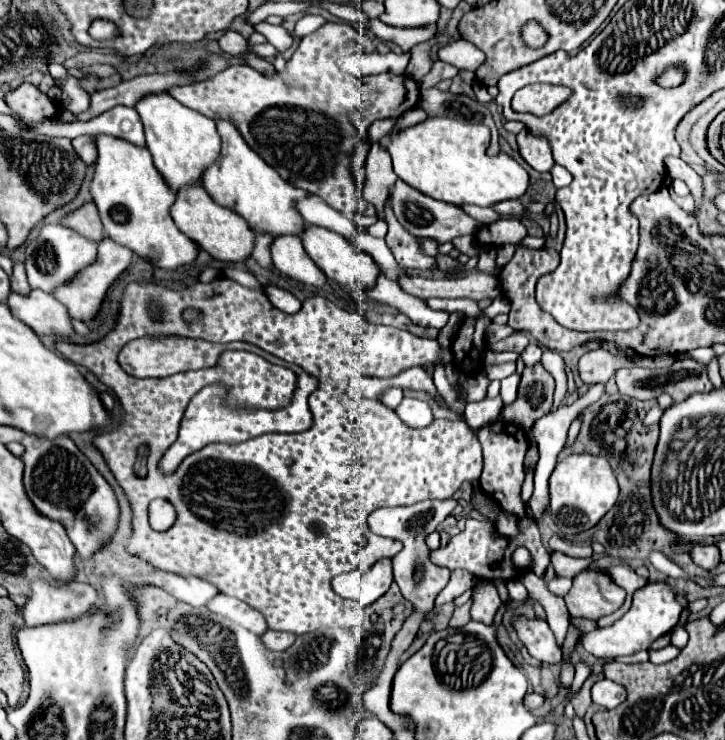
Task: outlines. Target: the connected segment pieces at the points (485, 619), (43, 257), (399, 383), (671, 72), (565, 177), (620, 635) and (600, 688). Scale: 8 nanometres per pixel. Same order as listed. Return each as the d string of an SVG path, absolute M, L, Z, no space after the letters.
M484 583L482 587L478 587L472 595L474 603L472 603L472 609L470 609L470 617L474 621L480 621L484 625L492 625L492 619L502 603L502 599L498 597L498 591L492 583Z
M42 225L40 235L26 243L26 275L32 289L42 289L54 293L56 287L66 285L74 279L84 267L96 261L98 243L84 239L80 233L64 225Z
M422 366L410 367L408 371L404 371L404 373L400 373L400 375L396 375L396 377L386 377L384 379L384 383L382 381L376 381L374 385L372 385L372 391L366 391L366 397L374 397L380 389L386 389L386 387L402 387L402 389L406 389L406 387L410 387L410 389L420 389L420 391L428 391L428 393L432 393L436 399L438 399L438 403L442 405L442 407L446 407L444 403L442 403L442 397L438 395L438 391L436 391L436 387L434 387L434 383L432 383L432 377L422 369Z
M668 69L660 79L658 83L662 87L674 87L674 85L680 85L682 83L682 69Z
M554 165L550 173L552 173L552 179L554 179L556 187L566 187L572 181L572 175L564 167L560 167L560 165Z
M648 583L646 587L634 593L634 605L630 605L628 613L622 619L618 619L610 627L586 633L582 637L582 647L592 655L610 659L610 661L616 659L618 655L634 655L642 649L648 649L652 641L658 639L660 635L668 633L678 623L680 611L682 611L682 605L674 599L674 591L668 585Z
M602 679L598 683L594 683L592 687L592 701L596 705L602 705L604 709L614 709L618 707L622 701L626 701L626 689L618 683L612 683L610 679Z

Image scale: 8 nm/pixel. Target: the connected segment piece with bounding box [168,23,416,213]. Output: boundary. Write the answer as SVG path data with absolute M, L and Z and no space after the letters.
M326 23L318 31L302 37L296 53L286 65L284 73L278 73L276 77L264 77L250 65L232 65L220 75L184 85L184 87L172 87L168 93L180 101L182 105L196 109L198 113L218 121L218 119L230 119L234 127L240 131L244 141L268 163L278 167L276 171L280 177L294 187L306 189L312 195L318 195L324 199L332 209L340 213L358 213L362 207L366 207L362 199L362 189L356 185L354 175L352 175L352 157L354 149L360 143L360 135L356 125L350 119L352 111L358 111L368 123L380 121L380 119L396 119L400 113L410 111L416 107L414 101L408 99L408 89L406 89L406 77L404 75L394 75L394 73L378 73L378 75L368 75L362 79L356 79L354 75L342 73L336 67L336 61L340 59L340 53L358 53L366 51L372 53L376 51L376 45L370 43L368 47L360 47L354 41L354 27L348 23Z

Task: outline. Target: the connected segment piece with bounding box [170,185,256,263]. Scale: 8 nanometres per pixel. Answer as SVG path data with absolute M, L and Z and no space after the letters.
M202 185L186 187L178 193L176 203L170 211L176 227L188 235L192 241L196 241L204 251L208 251L214 259L226 261L226 263L244 263L248 257L252 257L254 249L254 231L248 227L248 223L236 215L234 211L216 205Z

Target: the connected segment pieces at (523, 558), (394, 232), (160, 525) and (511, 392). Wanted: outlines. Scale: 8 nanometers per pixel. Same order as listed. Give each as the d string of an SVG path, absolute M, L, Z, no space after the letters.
M516 547L516 551L512 553L512 563L518 571L532 571L532 557L530 551L526 547Z
M386 205L384 209L384 219L388 223L388 235L386 235L386 245L390 247L394 259L406 267L406 269L420 269L420 271L436 271L436 259L422 255L418 247L418 237L410 235L398 219L392 215L392 209Z
M156 499L150 503L150 527L152 529L166 531L174 521L176 521L176 511L168 501Z
M514 373L506 379L500 381L500 397L504 403L512 403L516 399L516 391L518 391L518 383L520 383L520 375Z

